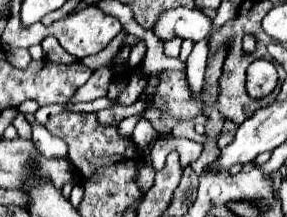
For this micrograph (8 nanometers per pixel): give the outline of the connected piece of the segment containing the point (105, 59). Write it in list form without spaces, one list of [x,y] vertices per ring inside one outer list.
[[[122,29],[122,31],[120,31],[120,33],[118,33],[118,35],[100,53],[87,56],[83,58],[81,62],[92,70],[108,66],[123,43],[124,37],[128,37],[128,31],[126,31],[126,29]]]

